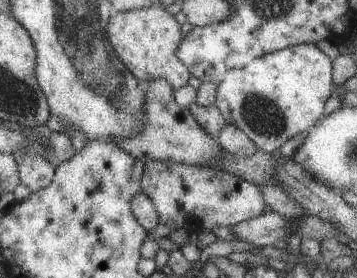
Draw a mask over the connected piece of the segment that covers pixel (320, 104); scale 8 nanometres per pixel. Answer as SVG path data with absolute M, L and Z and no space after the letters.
M314 43L289 45L283 50L267 53L252 60L244 68L226 72L225 80L218 84L215 106L228 125L242 130L250 141L264 153L278 153L279 149L302 130L310 131L322 118L324 106L336 86L333 82L333 61Z

